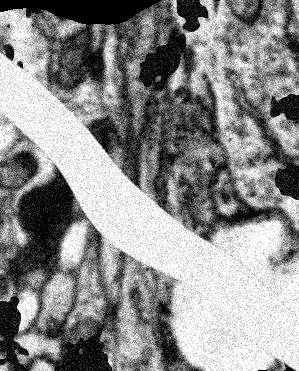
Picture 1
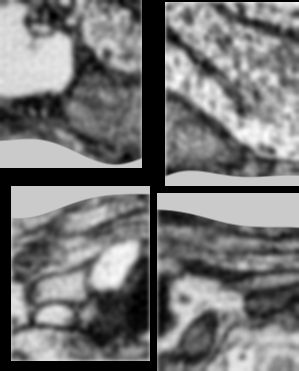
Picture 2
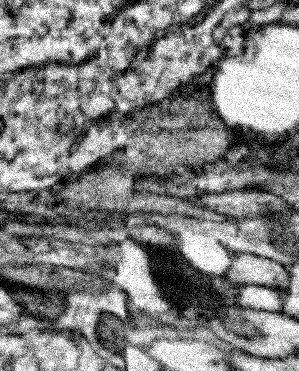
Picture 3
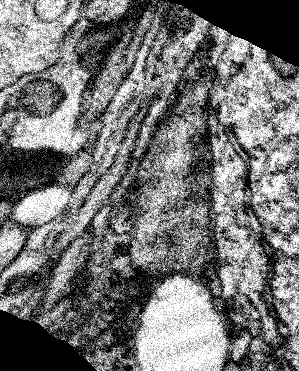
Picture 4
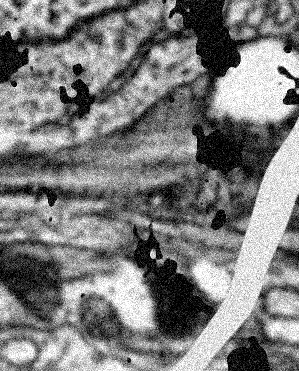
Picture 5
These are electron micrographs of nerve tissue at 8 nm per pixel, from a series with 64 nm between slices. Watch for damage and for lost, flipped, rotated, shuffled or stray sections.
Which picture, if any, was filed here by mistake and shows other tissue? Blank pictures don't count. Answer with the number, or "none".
none

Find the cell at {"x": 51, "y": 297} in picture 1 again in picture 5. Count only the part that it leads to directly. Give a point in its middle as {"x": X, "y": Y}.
{"x": 278, "y": 302}

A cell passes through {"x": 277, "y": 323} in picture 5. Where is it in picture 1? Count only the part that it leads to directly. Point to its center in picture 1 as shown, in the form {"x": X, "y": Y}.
{"x": 27, "y": 304}

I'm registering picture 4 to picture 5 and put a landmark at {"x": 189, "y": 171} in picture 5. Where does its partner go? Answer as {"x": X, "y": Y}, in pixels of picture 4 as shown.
{"x": 137, "y": 235}

